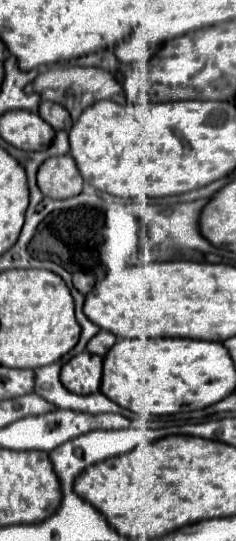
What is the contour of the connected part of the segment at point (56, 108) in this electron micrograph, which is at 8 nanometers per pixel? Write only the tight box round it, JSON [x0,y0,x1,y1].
[39,102,73,130]

